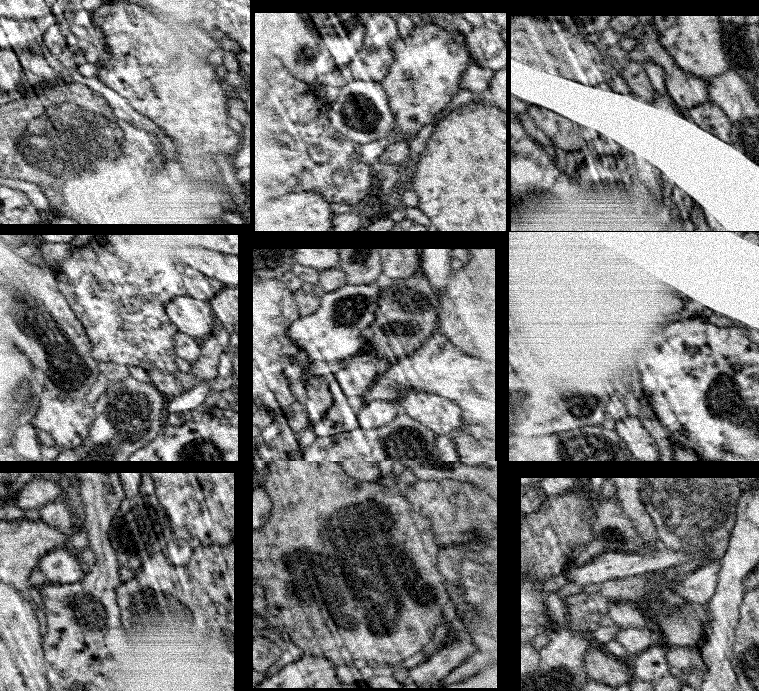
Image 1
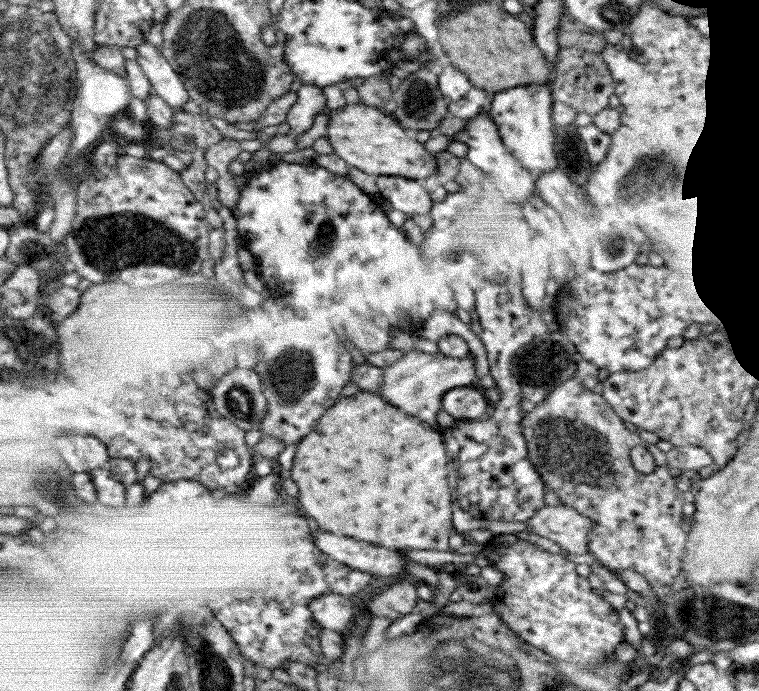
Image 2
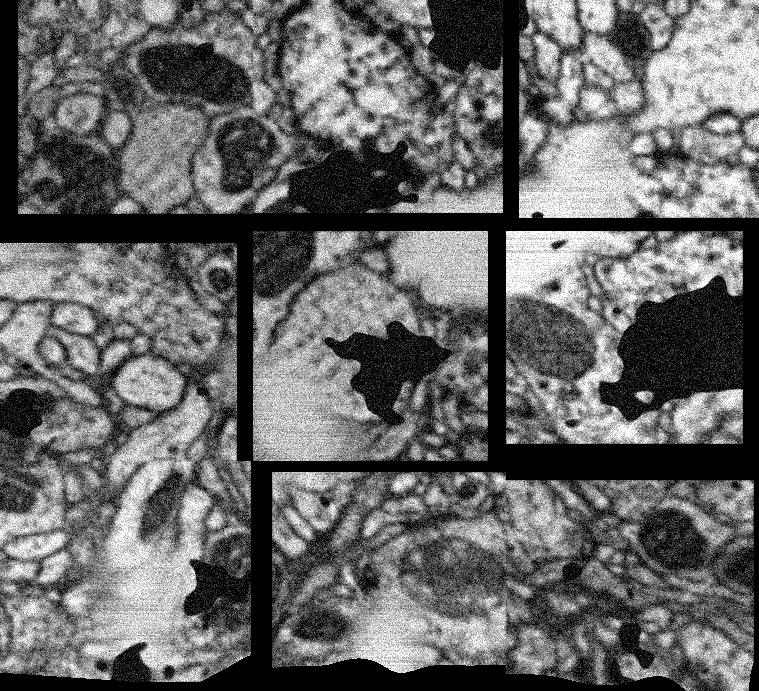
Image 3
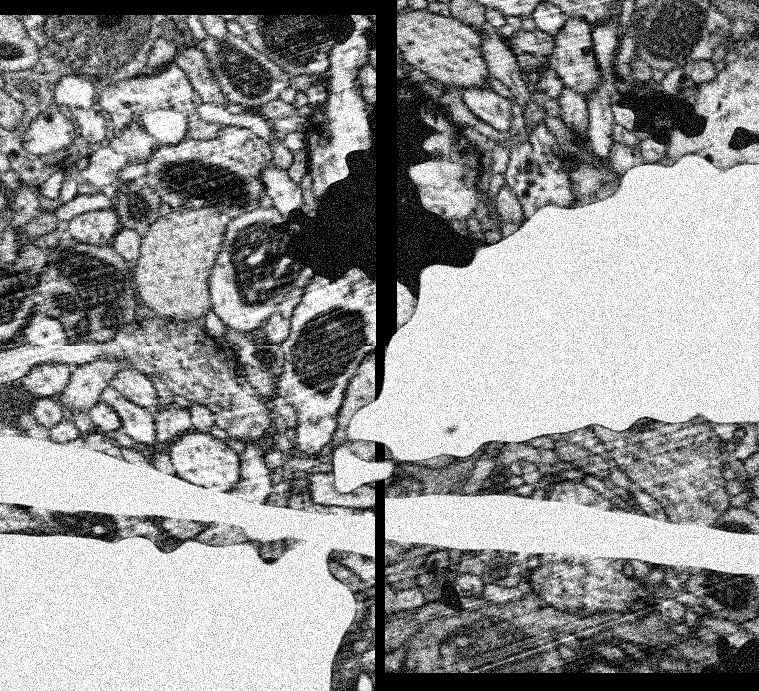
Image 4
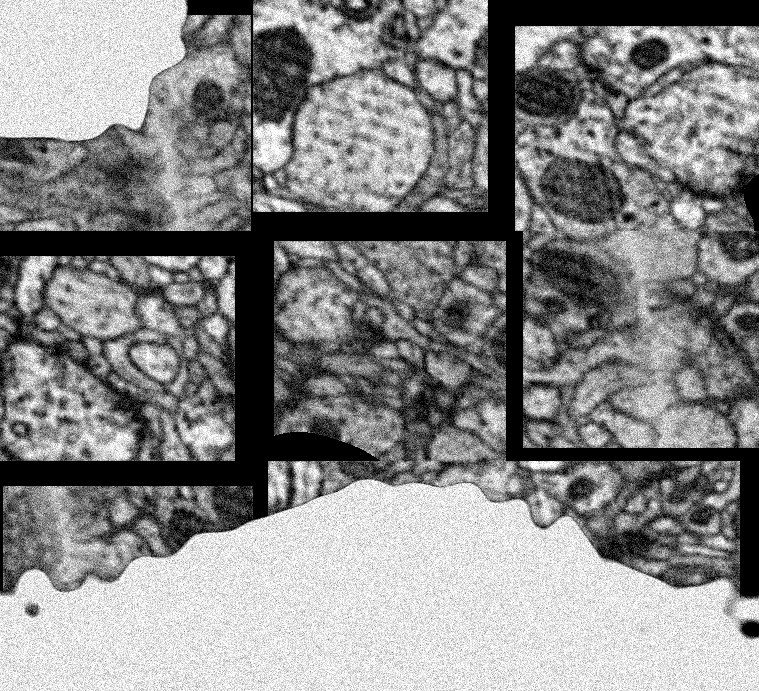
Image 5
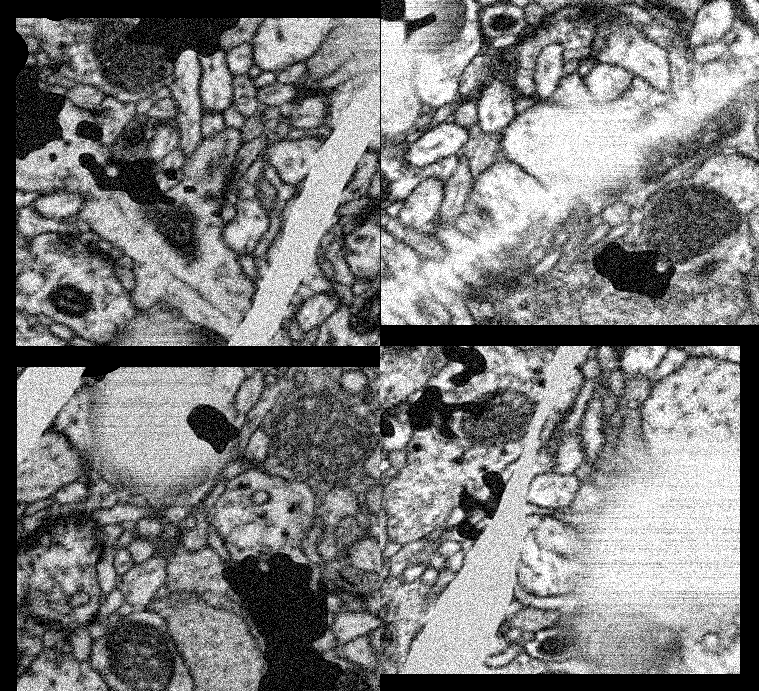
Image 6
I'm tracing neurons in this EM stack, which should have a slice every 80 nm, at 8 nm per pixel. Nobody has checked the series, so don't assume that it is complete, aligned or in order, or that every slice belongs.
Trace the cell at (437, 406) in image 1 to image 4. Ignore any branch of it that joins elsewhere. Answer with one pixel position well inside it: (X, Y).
(140, 389)

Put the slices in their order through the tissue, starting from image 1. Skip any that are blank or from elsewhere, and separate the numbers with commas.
1, 2, 3, 4, 5, 6

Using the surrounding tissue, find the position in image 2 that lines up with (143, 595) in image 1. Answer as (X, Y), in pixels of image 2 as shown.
(553, 425)

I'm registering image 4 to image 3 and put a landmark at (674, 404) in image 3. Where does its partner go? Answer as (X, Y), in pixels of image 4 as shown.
(746, 452)

